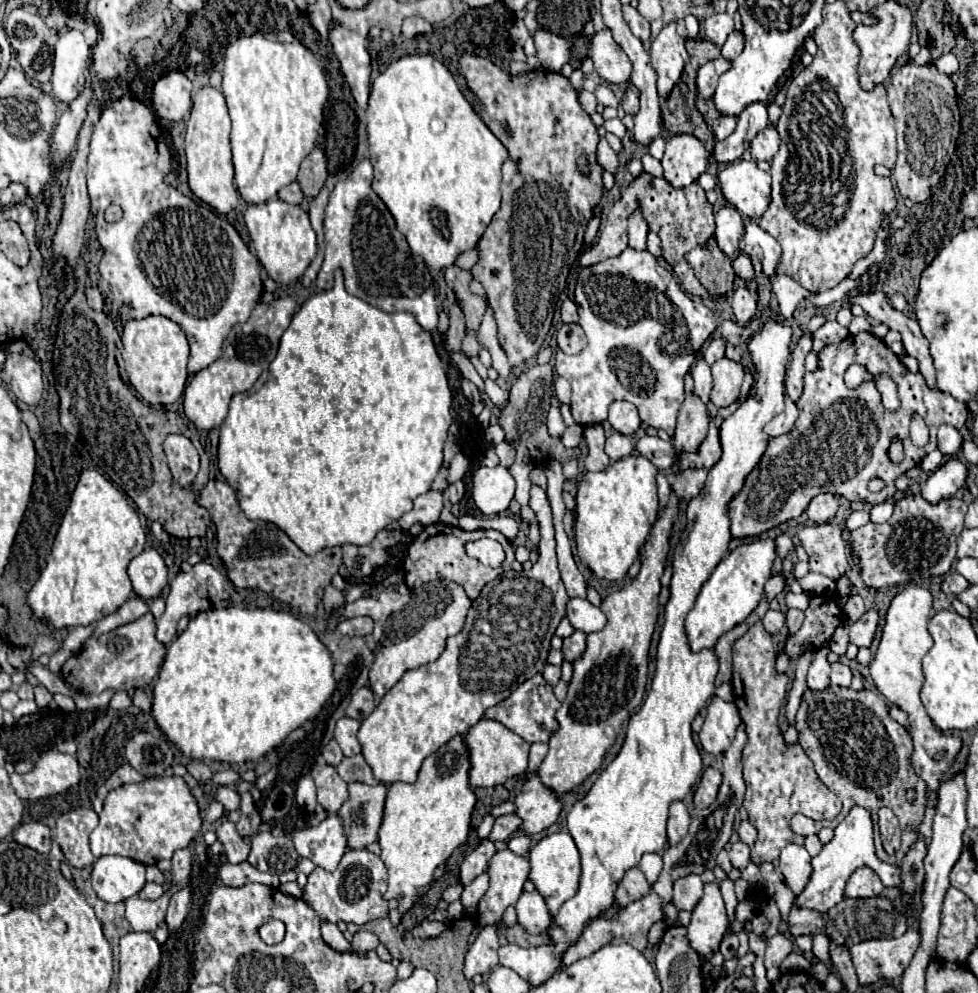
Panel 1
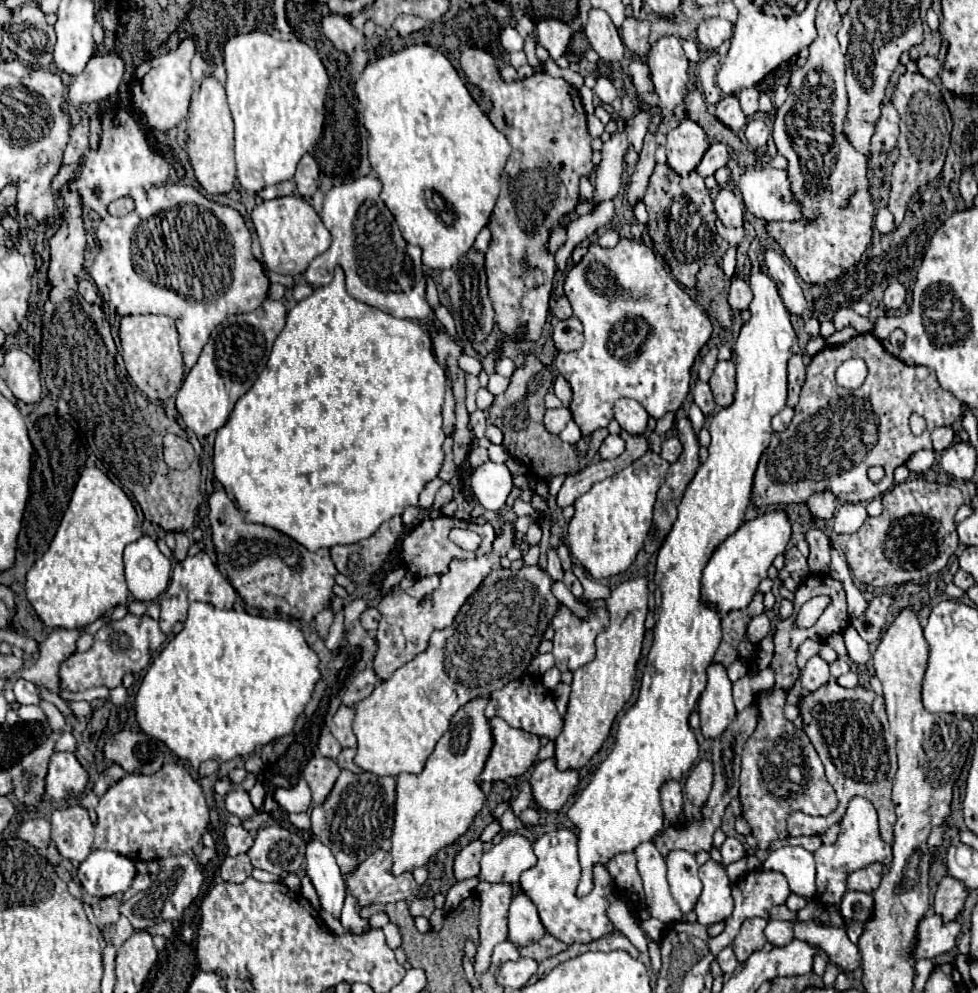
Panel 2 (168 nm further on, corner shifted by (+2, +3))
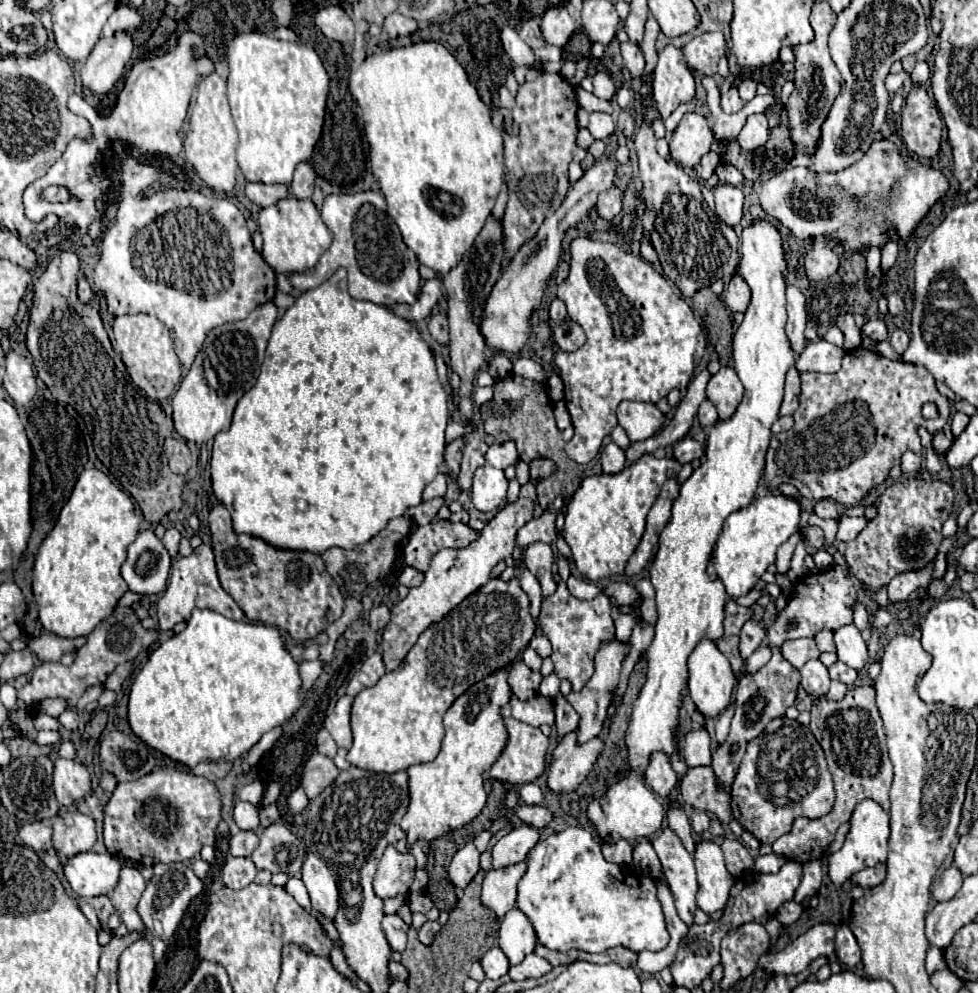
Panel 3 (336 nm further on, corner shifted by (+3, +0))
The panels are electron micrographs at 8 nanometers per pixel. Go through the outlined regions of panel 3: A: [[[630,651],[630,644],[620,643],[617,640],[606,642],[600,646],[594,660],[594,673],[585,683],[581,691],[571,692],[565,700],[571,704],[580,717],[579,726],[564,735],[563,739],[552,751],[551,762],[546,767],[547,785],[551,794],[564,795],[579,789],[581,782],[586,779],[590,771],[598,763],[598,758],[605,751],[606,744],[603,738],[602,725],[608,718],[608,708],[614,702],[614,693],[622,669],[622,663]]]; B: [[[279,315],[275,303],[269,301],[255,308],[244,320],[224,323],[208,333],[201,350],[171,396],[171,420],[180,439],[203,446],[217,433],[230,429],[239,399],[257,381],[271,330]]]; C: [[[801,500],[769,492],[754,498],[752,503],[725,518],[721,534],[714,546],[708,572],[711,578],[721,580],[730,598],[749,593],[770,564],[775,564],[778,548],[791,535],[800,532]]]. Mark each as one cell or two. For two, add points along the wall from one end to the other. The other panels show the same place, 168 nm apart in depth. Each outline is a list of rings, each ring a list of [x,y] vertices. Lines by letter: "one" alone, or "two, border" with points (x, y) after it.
A: two, border (578, 728), (577, 738), (581, 742), (585, 742), (593, 736), (602, 735)
B: one
C: one

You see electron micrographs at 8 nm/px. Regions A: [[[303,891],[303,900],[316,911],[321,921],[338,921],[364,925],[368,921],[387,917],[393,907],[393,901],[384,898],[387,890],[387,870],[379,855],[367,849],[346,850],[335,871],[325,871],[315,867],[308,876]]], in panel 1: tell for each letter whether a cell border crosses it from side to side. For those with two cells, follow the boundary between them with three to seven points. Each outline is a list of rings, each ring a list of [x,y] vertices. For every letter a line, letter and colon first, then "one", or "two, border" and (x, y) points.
A: one

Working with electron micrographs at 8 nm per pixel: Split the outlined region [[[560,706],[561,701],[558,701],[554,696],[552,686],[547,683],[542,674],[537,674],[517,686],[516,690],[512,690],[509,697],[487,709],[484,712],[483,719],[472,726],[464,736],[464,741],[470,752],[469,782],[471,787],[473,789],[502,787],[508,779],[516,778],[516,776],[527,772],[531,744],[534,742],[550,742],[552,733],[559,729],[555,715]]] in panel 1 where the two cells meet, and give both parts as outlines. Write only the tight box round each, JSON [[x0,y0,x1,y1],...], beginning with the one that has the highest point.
[[483,674,561,743],[464,719,531,789]]

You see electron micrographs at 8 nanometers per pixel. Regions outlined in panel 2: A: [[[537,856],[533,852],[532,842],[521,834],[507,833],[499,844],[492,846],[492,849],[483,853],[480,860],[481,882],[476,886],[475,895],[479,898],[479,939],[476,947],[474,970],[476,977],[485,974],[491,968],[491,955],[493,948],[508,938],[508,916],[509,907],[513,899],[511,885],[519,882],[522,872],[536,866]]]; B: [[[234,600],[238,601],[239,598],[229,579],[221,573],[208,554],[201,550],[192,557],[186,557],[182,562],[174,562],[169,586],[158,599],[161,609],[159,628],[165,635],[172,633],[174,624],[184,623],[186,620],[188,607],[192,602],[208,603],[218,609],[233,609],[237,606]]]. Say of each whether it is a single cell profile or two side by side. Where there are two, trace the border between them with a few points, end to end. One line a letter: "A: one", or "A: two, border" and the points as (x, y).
A: two, border (481, 881), (505, 882), (510, 885)
B: one

